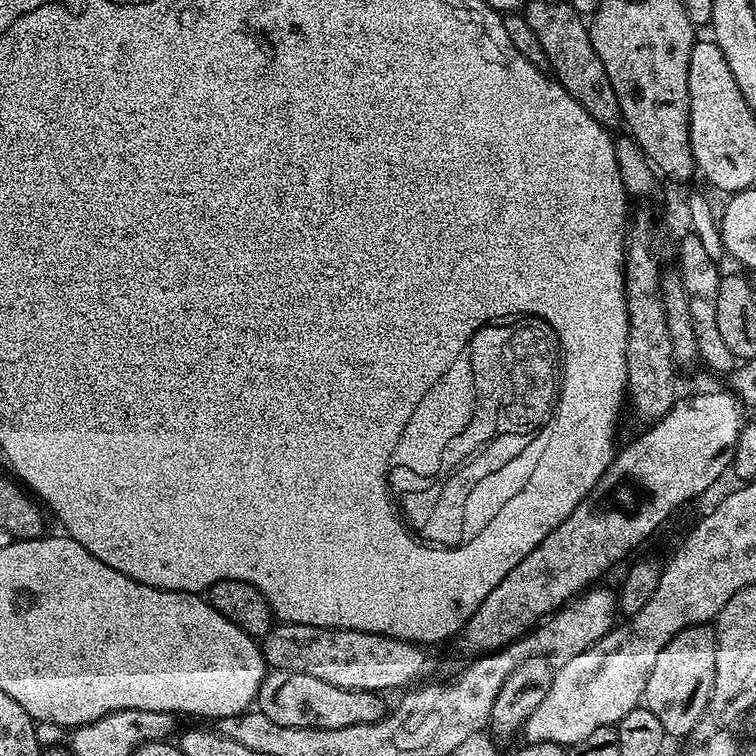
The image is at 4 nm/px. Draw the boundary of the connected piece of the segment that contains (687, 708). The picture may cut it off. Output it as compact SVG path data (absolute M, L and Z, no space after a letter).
M695 624L683 628L658 654L654 670L646 682L643 707L651 710L662 722L669 737L691 737L698 718L710 702L710 690L714 686L714 654L716 653L716 629L708 624Z

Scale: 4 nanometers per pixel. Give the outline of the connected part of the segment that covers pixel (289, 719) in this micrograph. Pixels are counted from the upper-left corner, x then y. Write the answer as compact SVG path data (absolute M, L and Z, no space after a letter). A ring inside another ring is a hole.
M272 670L264 677L256 704L258 711L266 714L270 722L278 722L278 726L338 730L383 719L386 715L384 699L383 695L374 692L342 690L338 686L330 686L330 682L318 682L318 678L310 678L310 674Z

